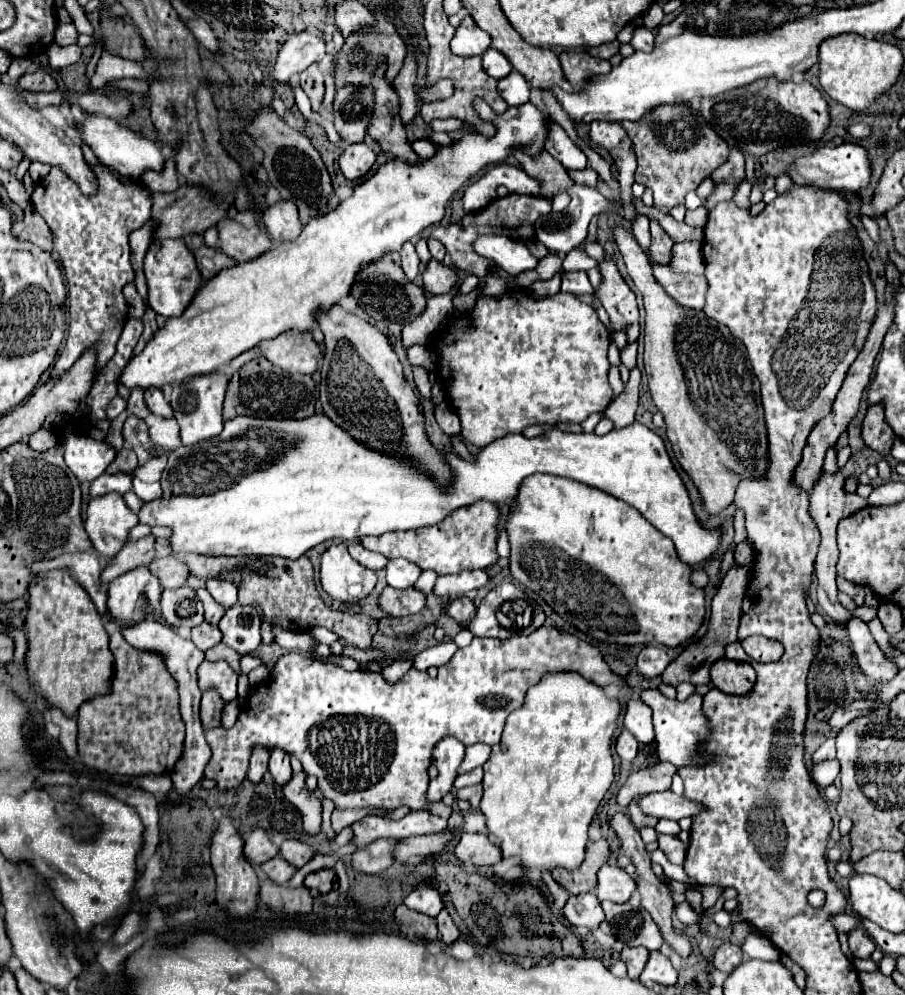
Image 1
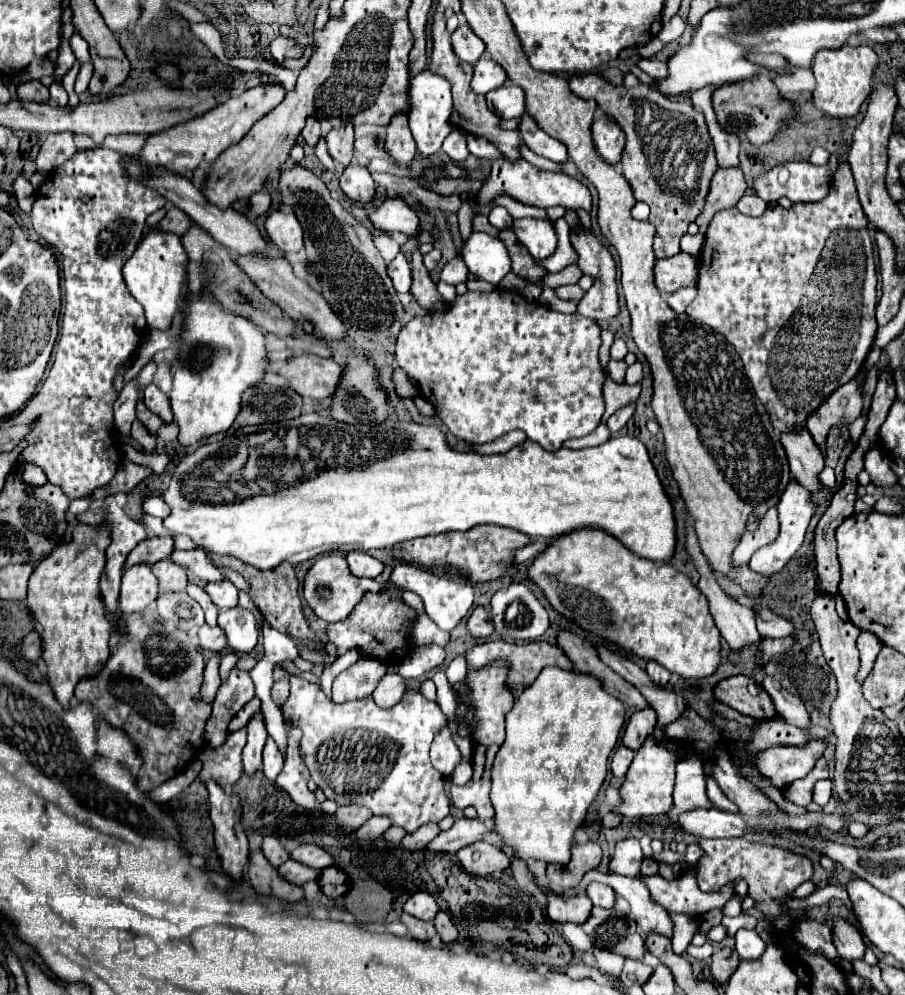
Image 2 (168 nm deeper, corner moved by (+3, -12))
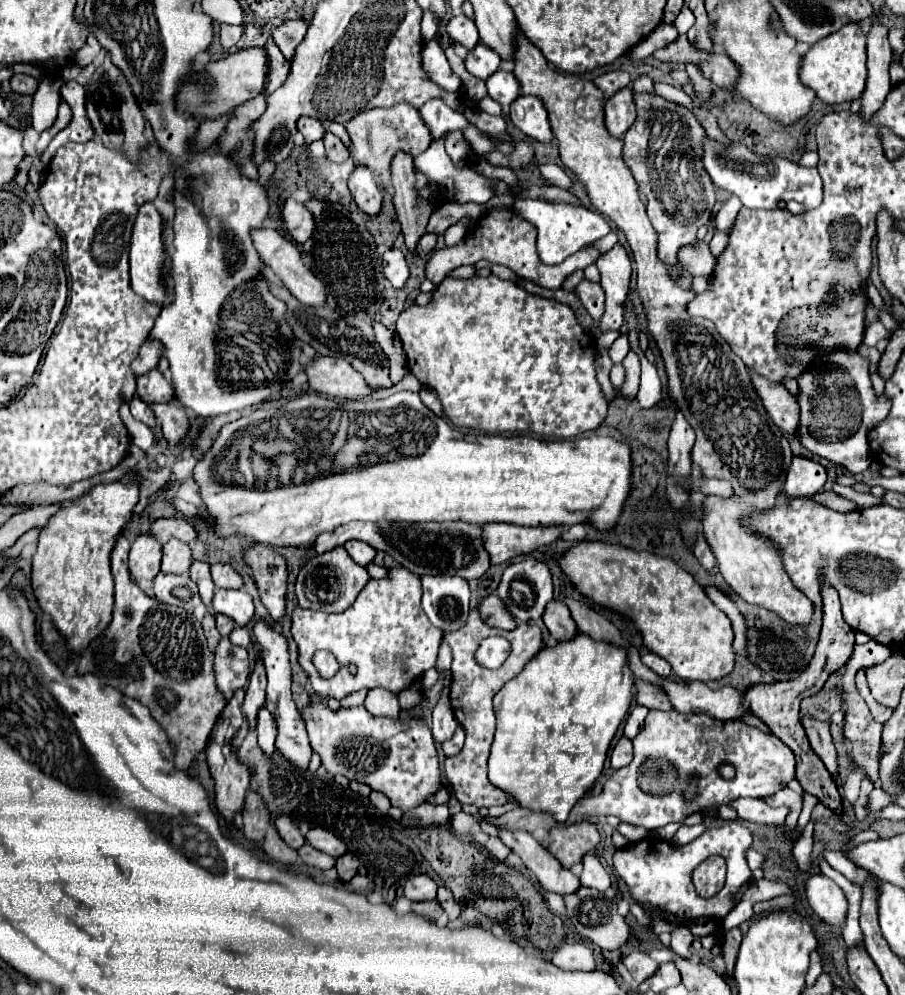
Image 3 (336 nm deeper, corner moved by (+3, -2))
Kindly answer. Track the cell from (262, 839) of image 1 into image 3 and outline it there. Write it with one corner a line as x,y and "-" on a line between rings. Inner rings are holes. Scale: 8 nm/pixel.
282,815
282,817
278,817
274,823
276,823
276,829
278,829
280,837
282,837
290,847
300,849
300,847
306,843
304,835
302,835
302,833
300,833
300,829
292,823
292,819
290,819
290,817

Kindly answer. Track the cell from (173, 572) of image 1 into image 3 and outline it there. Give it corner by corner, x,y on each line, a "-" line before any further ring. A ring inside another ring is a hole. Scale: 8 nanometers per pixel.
170,539
164,545
164,557
162,557
162,571
164,573
186,573
192,565
192,551
186,543
178,539

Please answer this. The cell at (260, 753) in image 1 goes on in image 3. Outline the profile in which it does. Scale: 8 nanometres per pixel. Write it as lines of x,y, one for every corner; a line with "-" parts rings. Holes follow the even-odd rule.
256,655
256,663
250,673
248,689
246,689
246,699
244,699
244,713
248,719
248,725
254,729
256,725
256,713
266,701
266,671
260,655

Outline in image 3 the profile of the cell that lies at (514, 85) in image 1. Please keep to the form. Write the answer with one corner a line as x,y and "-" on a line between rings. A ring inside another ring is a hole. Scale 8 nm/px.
498,69
494,75
490,75
486,79
486,87
488,95
494,101
498,101
502,107
508,107
520,95
520,85
512,75
512,71
508,69

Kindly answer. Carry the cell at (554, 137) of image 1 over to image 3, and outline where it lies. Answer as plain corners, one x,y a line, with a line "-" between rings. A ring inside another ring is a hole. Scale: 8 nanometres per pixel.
520,95
510,105
510,121
528,137
536,141
550,141
552,129
544,103
538,97

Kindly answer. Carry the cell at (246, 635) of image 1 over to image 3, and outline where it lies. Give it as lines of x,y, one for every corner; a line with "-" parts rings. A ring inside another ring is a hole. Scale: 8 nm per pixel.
216,589
212,599
212,609
224,613
236,621
236,625
248,625
254,617
252,597
242,589

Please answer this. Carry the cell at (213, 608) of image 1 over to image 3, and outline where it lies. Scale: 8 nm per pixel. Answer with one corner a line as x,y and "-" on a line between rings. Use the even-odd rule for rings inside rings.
194,561
190,567
190,577
198,585
204,605
210,605
212,597
214,597
214,589
216,589
212,583
212,577
210,577
210,565
202,563
202,561

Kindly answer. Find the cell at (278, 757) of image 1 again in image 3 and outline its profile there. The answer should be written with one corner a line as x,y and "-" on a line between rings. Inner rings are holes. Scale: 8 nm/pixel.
262,707
256,717
256,731
258,731
258,745
266,755
274,753
274,741
276,741
276,723
272,713

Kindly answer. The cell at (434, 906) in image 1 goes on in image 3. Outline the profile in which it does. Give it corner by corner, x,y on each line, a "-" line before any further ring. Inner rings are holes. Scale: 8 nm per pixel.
416,875
404,885
404,895
410,901
430,901
436,899
436,883
428,875

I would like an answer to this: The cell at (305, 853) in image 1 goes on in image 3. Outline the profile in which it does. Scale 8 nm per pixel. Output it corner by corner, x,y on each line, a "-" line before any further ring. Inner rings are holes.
322,827
310,829
310,831
306,833
306,841
308,841
312,847
316,847
316,849
328,853
328,855
332,855
334,859
338,859
340,855
346,853
346,845
344,845
332,831
322,829

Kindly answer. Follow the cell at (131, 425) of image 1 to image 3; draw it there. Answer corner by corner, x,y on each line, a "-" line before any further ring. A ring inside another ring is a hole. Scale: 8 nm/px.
138,395
130,401
130,413
134,415
134,419
146,423
148,427
154,427
156,425
156,419
152,415
152,405
150,403
144,403

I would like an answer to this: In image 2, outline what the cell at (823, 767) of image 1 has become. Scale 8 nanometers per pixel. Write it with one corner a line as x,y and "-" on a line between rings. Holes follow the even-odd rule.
820,779
816,785
814,785
814,803
818,805
826,805
832,797
832,781
830,779

